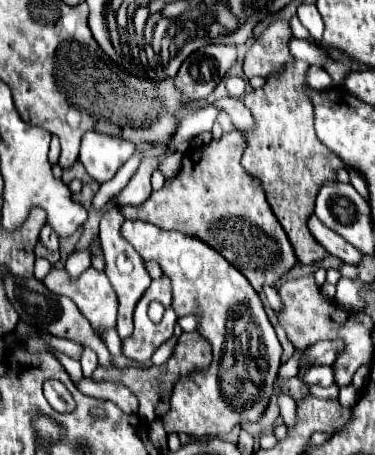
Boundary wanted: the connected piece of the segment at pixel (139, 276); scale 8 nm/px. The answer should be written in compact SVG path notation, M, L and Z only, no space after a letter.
M113 206L109 210L105 210L103 218L101 218L101 232L99 232L99 238L101 238L101 246L103 246L103 256L105 256L105 274L113 286L113 290L117 292L117 298L119 298L119 316L117 316L117 332L121 338L127 338L129 334L133 334L133 310L135 310L135 304L139 302L139 298L143 296L143 292L149 288L151 284L151 276L145 268L145 262L143 258L137 254L137 250L133 246L129 246L127 240L121 238L119 234L119 228L123 224L123 214L121 214L121 208L119 206Z

